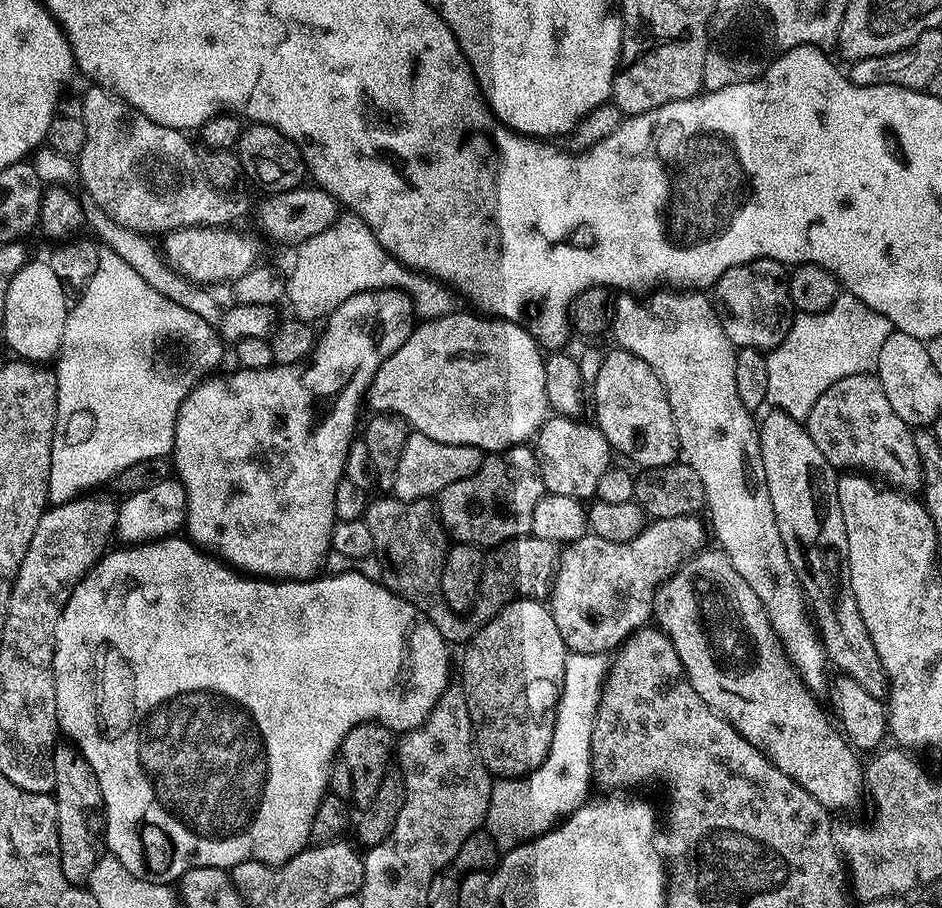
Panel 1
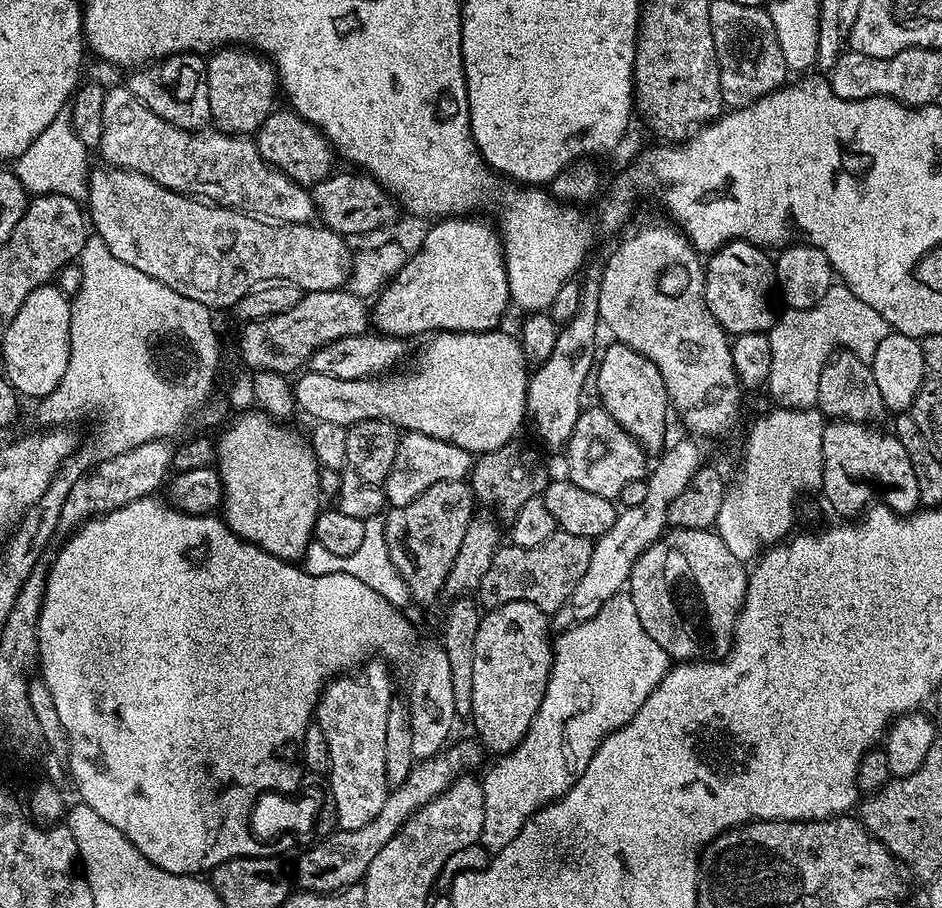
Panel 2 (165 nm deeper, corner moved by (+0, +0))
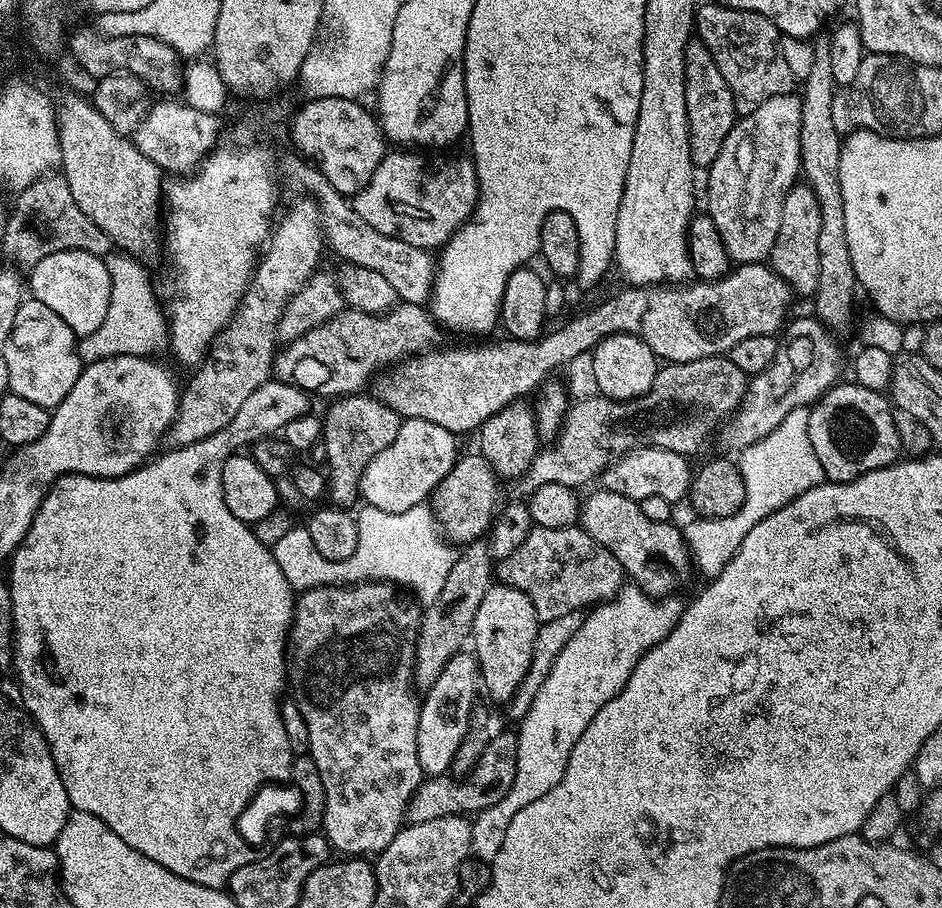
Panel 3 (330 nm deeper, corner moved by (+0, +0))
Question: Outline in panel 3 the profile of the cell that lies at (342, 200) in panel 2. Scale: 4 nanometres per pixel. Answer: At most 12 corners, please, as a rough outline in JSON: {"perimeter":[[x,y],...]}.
{"perimeter":[[384,155],[351,197],[381,234],[439,250],[472,218],[476,165]]}

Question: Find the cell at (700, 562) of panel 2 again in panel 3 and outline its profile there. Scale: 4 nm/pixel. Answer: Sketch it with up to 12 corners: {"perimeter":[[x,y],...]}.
{"perimeter":[[599,490],[579,527],[653,598],[689,563],[684,534],[639,503]]}

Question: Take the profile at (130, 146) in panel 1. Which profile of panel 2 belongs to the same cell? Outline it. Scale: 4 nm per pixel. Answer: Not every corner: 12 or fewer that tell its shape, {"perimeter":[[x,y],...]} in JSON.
{"perimeter":[[126,86],[102,102],[105,165],[273,224],[311,191],[255,139],[187,132]]}

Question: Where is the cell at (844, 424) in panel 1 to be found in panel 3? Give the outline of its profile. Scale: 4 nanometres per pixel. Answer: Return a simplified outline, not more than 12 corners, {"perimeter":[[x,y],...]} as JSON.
{"perimeter":[[831,35],[811,39],[801,175],[822,213],[814,315],[833,334],[858,293],[846,241]]}

